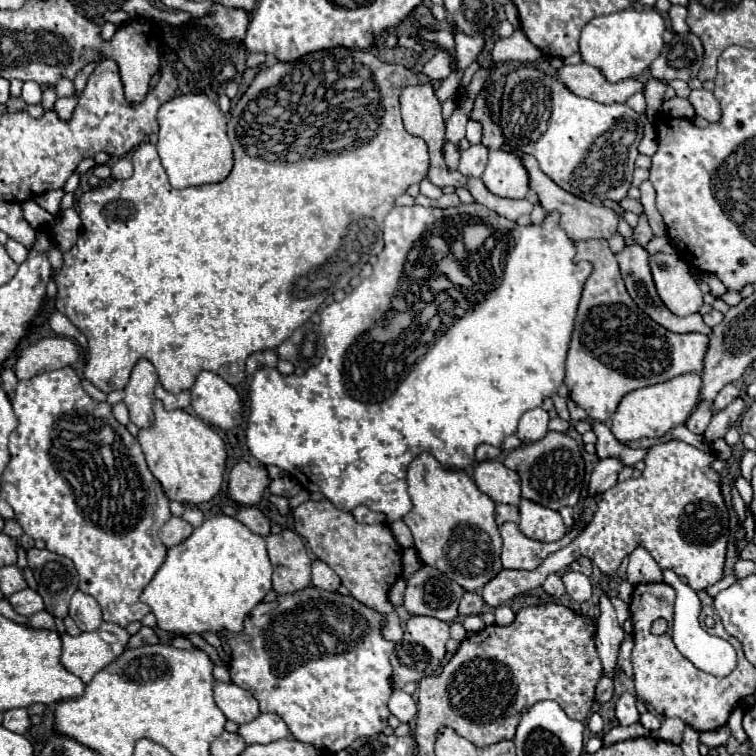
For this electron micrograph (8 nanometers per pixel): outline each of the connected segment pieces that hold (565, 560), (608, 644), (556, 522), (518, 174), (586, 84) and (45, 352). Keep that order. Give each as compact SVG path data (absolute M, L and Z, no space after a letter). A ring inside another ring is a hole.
M683 441L651 447L641 477L627 479L607 489L601 495L595 517L577 539L549 555L533 571L501 569L501 573L481 589L485 603L493 607L507 605L517 595L541 587L547 575L563 573L571 561L579 557L589 557L603 575L613 575L623 557L635 547L645 547L661 569L673 569L697 591L717 583L723 577L729 511L721 493L721 477L711 469L715 459L717 455L713 451L701 451Z
M603 595L599 601L601 615L597 619L597 651L603 661L603 675L615 677L617 675L617 653L619 645L625 639L623 623L629 619L629 607L621 599L613 599Z
M521 499L519 511L521 511L519 529L529 539L549 543L549 541L559 541L567 533L567 527L563 525L559 511L537 505L529 499Z
M491 149L489 163L483 173L485 187L499 197L523 199L529 193L529 173L515 153Z
M565 65L557 71L561 83L565 83L575 95L587 97L599 103L625 103L631 95L643 91L643 83L639 79L625 79L611 83L605 75L593 65Z
M47 337L27 345L17 359L15 373L19 379L31 379L39 373L63 369L79 359L79 347L67 337Z

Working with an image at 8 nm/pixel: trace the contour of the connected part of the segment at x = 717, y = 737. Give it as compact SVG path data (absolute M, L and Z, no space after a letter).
M726 724L714 732L701 732L699 742L705 744L709 748L713 748L724 745L730 736L731 731Z

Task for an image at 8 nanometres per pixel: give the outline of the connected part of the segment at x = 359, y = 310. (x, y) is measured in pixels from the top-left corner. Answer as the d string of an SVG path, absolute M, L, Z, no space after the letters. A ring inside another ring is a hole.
M473 203L473 205L459 205L459 207L453 207L453 209L421 207L421 205L413 205L413 207L393 207L393 209L389 211L389 215L385 217L385 233L383 233L383 239L385 239L385 249L377 255L377 265L373 267L373 275L367 277L367 279L363 279L343 301L331 303L331 305L327 305L327 307L321 311L321 333L323 333L325 345L327 345L327 351L325 351L321 363L315 365L313 369L309 369L303 377L297 377L297 375L281 375L277 369L271 369L271 367L263 367L263 369L259 369L259 371L253 375L251 391L249 391L251 413L249 413L249 421L247 421L247 447L249 447L251 455L253 455L255 459L259 459L261 465L277 465L279 469L283 469L283 471L287 471L291 477L295 477L295 479L301 483L301 487L305 487L307 491L311 491L311 493L323 493L335 507L339 507L339 509L343 509L343 511L351 511L351 509L355 509L357 505L367 505L369 509L373 509L373 511L377 511L377 513L385 513L387 523L393 523L393 521L403 519L403 515L407 515L407 513L411 511L411 497L409 497L409 493L407 493L405 473L407 473L407 465L409 465L419 453L429 451L433 457L437 457L437 459L441 461L443 467L449 467L449 469L451 469L451 467L455 467L455 469L467 469L467 467L471 467L471 463L475 461L475 449L477 449L481 443L501 447L503 439L517 431L517 423L519 423L519 419L521 419L521 415L523 415L525 411L539 407L545 397L553 397L553 395L557 393L557 389L559 389L559 385L563 383L563 377L565 377L565 357L567 357L567 349L569 349L569 341L571 341L571 333L573 333L573 321L575 321L577 305L579 305L579 299L581 299L581 289L583 289L583 285L585 285L589 273L593 271L593 265L591 265L589 261L581 261L581 263L577 263L577 265L573 263L573 257L575 257L575 243L573 243L573 241L567 237L567 233L561 229L561 225L559 225L559 213L557 213L557 211L545 213L545 219L543 219L541 225L525 225L525 227L523 227L523 225L517 225L515 221L509 221L509 219L505 219L505 217L497 215L497 213L493 213L491 209L485 209L483 205L477 205L477 203ZM429 225L433 225L431 229L437 227L437 231L441 231L441 235L449 241L449 247L451 247L451 253L455 255L455 259L465 263L465 273L469 275L469 279L467 279L465 285L453 285L453 287L449 287L449 289L443 289L443 295L407 295L407 293L401 293L401 291L399 291L399 283L401 283L401 275L403 275L403 267L405 267L405 253L409 253L409 245L413 245L413 241L417 241L417 237L421 237L421 233L425 233L425 229L429 229Z

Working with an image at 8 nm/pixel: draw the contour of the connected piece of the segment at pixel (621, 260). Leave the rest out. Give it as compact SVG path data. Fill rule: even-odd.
M629 245L625 247L621 253L615 255L617 257L617 263L621 267L621 275L623 275L623 281L625 281L625 287L629 289L629 295L633 297L633 301L639 305L641 311L645 311L653 321L657 321L659 325L663 325L667 331L673 331L673 333L705 333L709 335L711 333L711 327L705 325L703 317L699 313L695 315L689 315L689 317L677 317L673 315L665 305L663 301L659 299L657 291L655 291L655 283L653 283L653 277L651 277L651 269L649 269L649 253L639 247L639 245Z

